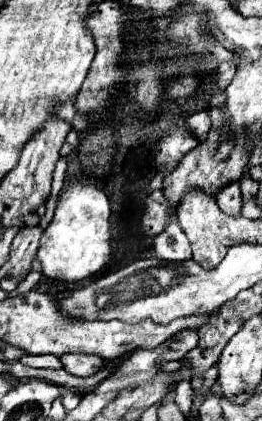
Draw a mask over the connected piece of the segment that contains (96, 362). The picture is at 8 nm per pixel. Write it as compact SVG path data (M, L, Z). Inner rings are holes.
M66 354L60 356L60 362L64 370L74 376L92 376L104 366L104 360L100 356L88 356L88 354Z

